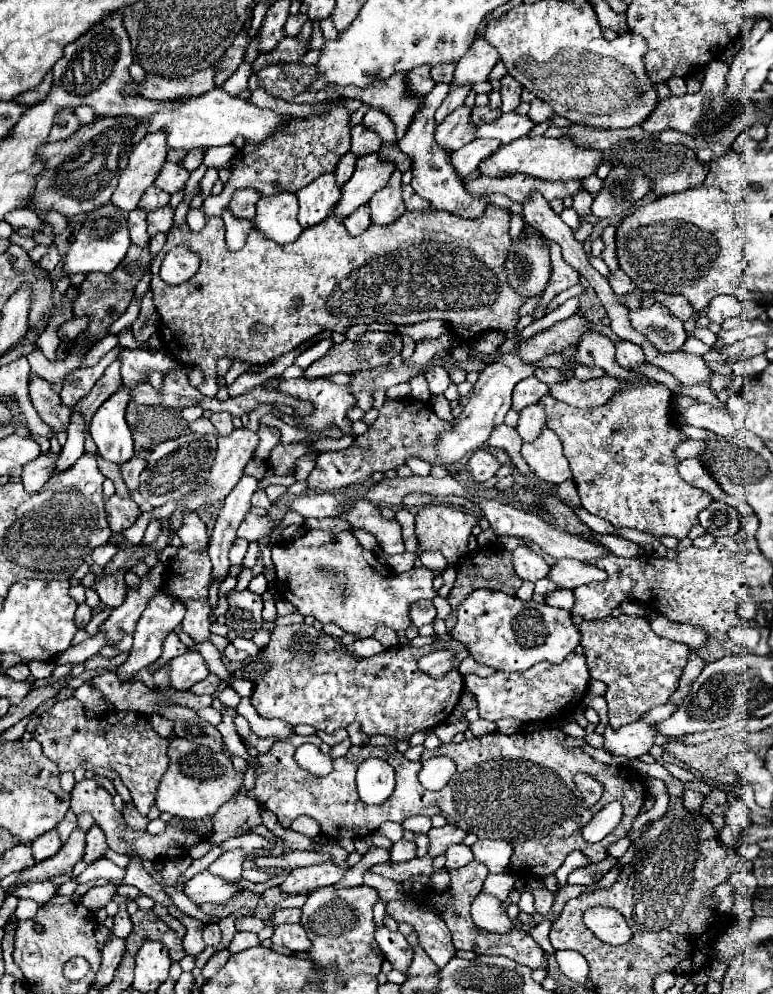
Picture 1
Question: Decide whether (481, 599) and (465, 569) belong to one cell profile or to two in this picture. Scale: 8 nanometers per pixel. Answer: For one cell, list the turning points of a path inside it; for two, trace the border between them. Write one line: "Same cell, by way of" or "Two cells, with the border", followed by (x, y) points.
Two cells, with the border (449, 635), (452, 633), (454, 626), (456, 626), (456, 612), (459, 605), (474, 590), (490, 589), (504, 592), (508, 596), (516, 595)

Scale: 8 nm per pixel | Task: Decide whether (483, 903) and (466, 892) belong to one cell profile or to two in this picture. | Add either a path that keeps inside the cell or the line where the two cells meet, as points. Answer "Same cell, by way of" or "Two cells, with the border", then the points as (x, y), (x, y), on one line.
Two cells, with the border (483, 891), (472, 902), (472, 920), (480, 928), (493, 933), (506, 933), (513, 927)

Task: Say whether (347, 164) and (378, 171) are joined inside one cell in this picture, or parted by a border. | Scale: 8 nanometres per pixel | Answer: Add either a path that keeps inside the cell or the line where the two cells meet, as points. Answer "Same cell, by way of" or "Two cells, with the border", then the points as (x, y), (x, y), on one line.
Two cells, with the border (342, 189), (346, 185), (346, 182), (350, 180), (352, 174), (354, 173), (354, 170), (356, 169), (357, 157)

